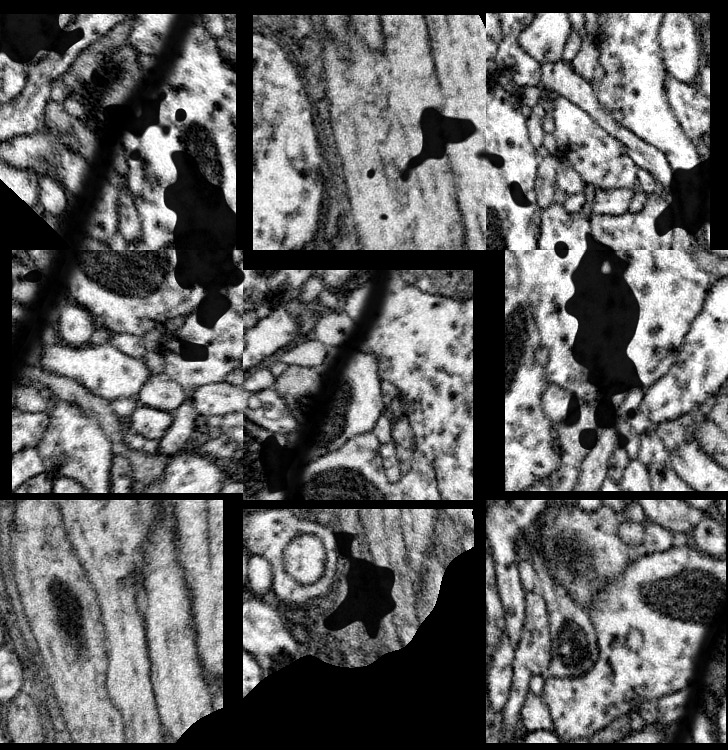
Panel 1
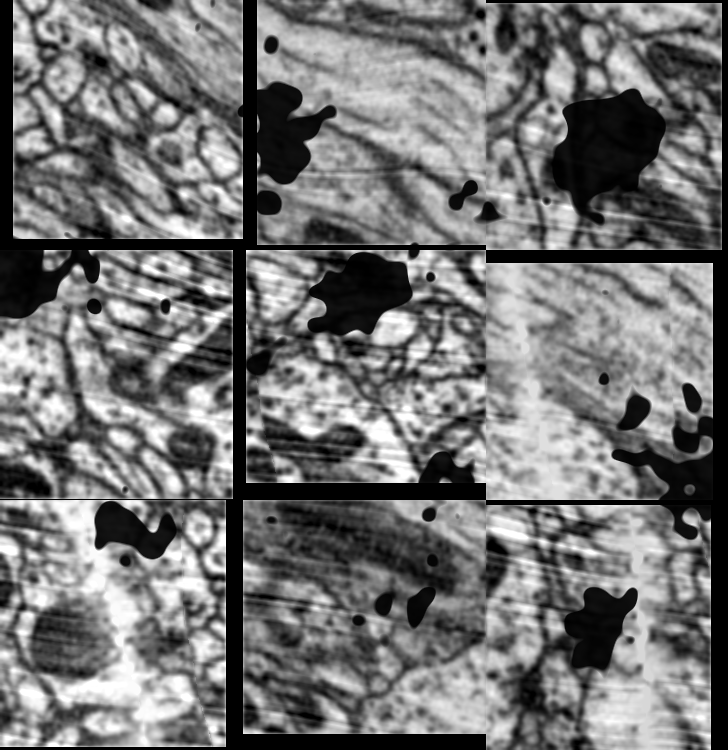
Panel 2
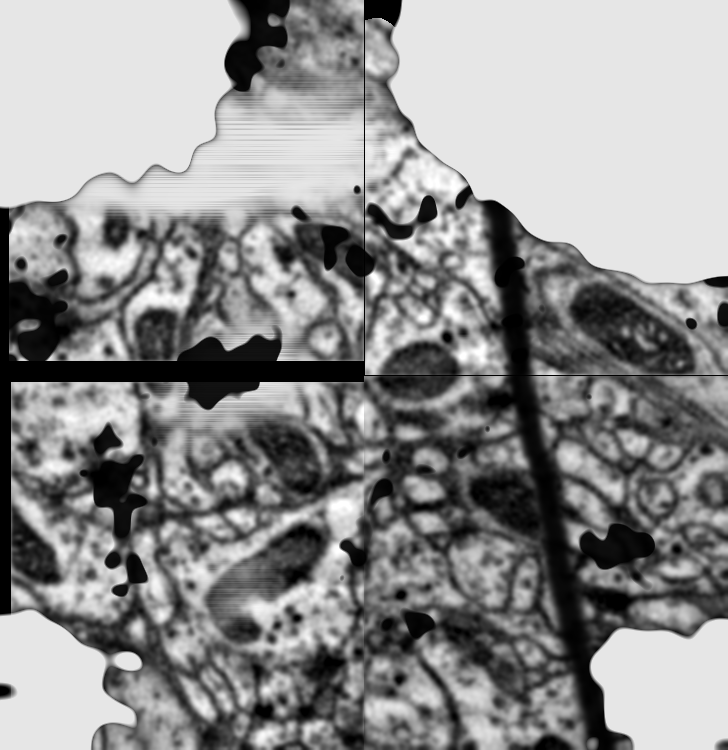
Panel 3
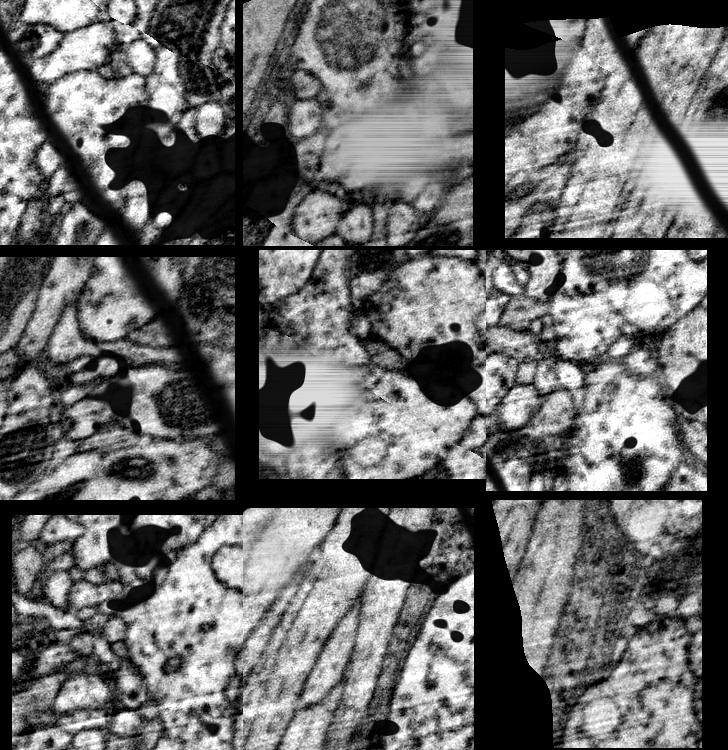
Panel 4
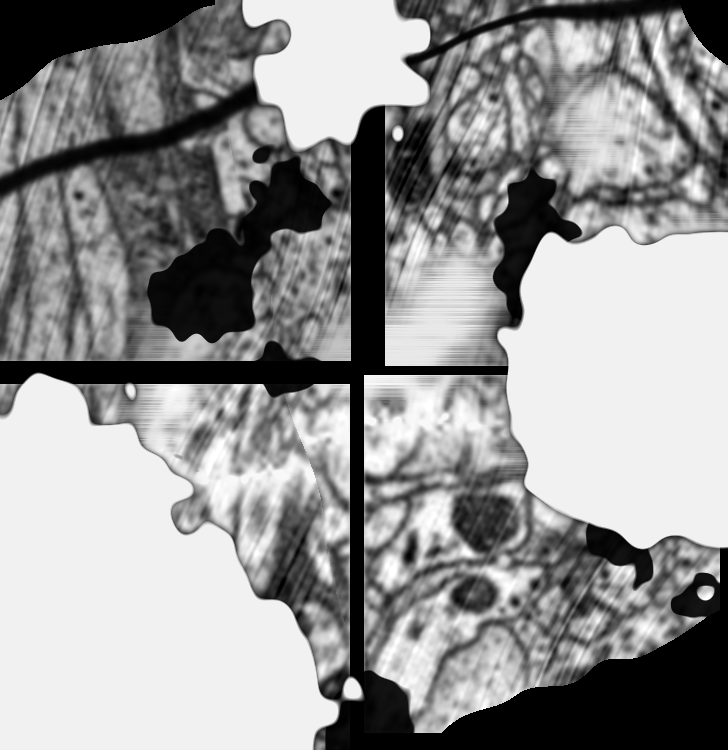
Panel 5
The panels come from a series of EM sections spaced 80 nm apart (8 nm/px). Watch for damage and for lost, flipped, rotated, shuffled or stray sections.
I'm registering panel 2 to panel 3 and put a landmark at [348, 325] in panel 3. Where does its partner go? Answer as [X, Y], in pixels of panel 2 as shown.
[716, 132]

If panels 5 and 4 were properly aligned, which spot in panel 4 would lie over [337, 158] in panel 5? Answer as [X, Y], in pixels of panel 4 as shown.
[128, 16]

